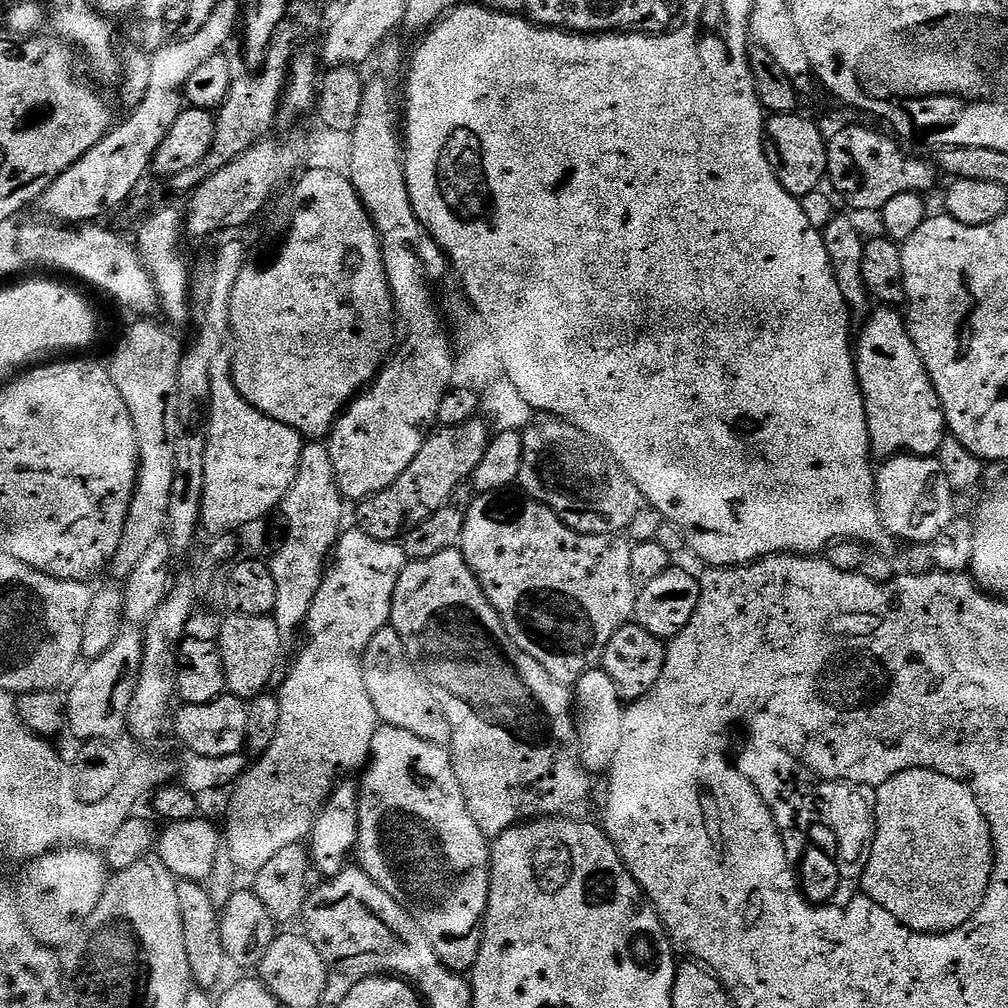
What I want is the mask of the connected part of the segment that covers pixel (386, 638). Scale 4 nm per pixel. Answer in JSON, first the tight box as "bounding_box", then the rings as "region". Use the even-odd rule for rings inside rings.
{"bounding_box":[360,626,451,746],"region":[[[391,626],[378,630],[378,634],[370,638],[370,646],[366,646],[366,654],[360,661],[362,679],[366,681],[366,691],[370,693],[370,702],[374,702],[376,718],[381,725],[406,730],[431,744],[444,746],[451,741],[450,722],[434,694],[430,694],[422,678],[413,670],[406,646],[402,646],[402,638],[398,638],[398,630]]]}

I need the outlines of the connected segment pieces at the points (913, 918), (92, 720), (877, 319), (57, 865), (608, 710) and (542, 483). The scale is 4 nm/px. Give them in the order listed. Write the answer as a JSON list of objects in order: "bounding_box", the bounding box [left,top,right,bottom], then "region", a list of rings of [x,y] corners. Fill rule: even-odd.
[{"bounding_box":[860,766,996,936],"region":[[[909,766],[905,768],[903,772],[894,774],[885,784],[881,784],[875,789],[874,831],[870,841],[870,847],[866,852],[866,860],[868,856],[868,865],[864,868],[864,877],[861,878],[860,884],[864,887],[861,888],[863,895],[869,896],[869,898],[876,902],[886,914],[892,914],[898,922],[902,922],[910,930],[937,936],[943,932],[958,930],[963,924],[970,922],[972,915],[980,909],[982,902],[986,898],[986,890],[990,886],[992,863],[996,860],[996,854],[992,843],[992,827],[986,822],[986,818],[978,806],[978,798],[968,789],[968,785],[962,780],[950,778],[946,774],[936,772],[930,767],[916,767],[917,766]]]},{"bounding_box":[66,630,143,742],"region":[[[124,630],[114,642],[114,646],[110,646],[110,650],[102,654],[102,658],[89,660],[83,665],[84,673],[82,668],[79,675],[71,681],[72,689],[67,689],[66,692],[70,732],[80,736],[81,741],[109,742],[119,741],[119,736],[128,732],[128,715],[136,693],[136,679],[139,678],[142,670],[143,654],[143,631]]]},{"bounding_box":[854,306,946,457],"region":[[[892,306],[877,309],[865,322],[860,341],[857,339],[854,344],[856,379],[864,391],[872,456],[935,457],[946,435],[942,402],[910,338],[905,317]]]},{"bounding_box":[18,848,110,950],"region":[[[58,848],[37,860],[27,861],[22,871],[18,899],[26,926],[38,942],[50,948],[60,950],[71,945],[90,914],[94,914],[108,886],[110,869],[103,855],[91,848]]]},{"bounding_box":[573,668,624,774],"region":[[[602,668],[587,671],[574,685],[573,716],[580,763],[590,774],[605,773],[612,765],[622,738],[624,704],[613,679]]]},{"bounding_box":[518,415,642,536],"region":[[[545,415],[533,419],[527,428],[523,429],[524,445],[522,446],[522,470],[518,481],[519,487],[524,487],[523,495],[534,499],[539,504],[545,504],[560,521],[587,536],[610,536],[627,533],[630,521],[642,506],[642,497],[638,486],[626,478],[624,471],[614,463],[608,451],[594,438],[578,430],[565,420],[557,420],[555,416]]]}]

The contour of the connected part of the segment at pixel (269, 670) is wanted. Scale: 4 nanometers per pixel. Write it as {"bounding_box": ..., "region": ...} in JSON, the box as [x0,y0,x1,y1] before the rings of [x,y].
{"bounding_box":[218,614,286,702],"region":[[[228,614],[225,617],[220,636],[218,635],[224,687],[239,700],[250,702],[256,696],[265,695],[269,691],[268,683],[276,676],[280,651],[286,648],[286,642],[278,630],[278,622],[272,615]]]}

